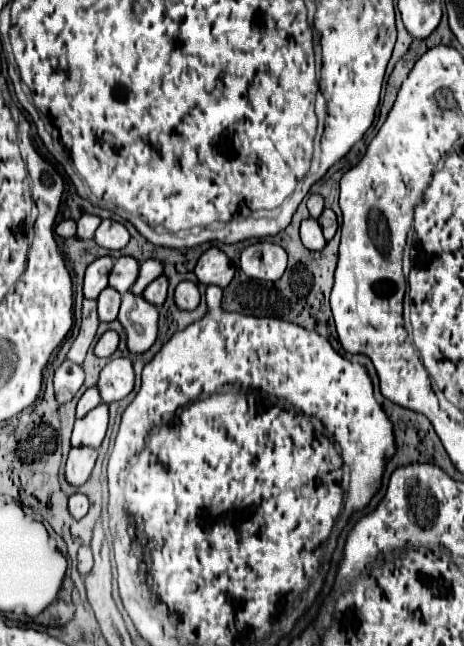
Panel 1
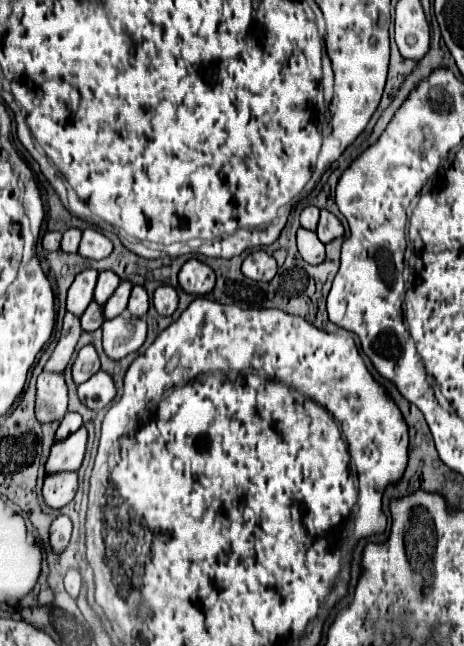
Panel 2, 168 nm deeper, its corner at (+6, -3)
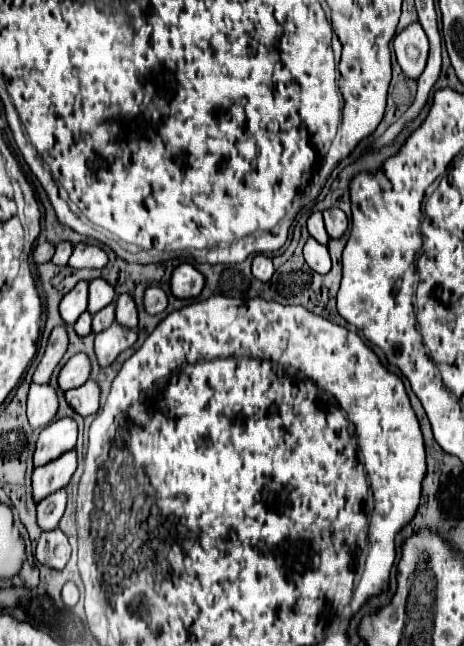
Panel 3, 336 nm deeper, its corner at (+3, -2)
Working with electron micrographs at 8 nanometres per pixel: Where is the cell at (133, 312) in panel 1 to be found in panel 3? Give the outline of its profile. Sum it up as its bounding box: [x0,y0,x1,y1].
[95,323,137,367]

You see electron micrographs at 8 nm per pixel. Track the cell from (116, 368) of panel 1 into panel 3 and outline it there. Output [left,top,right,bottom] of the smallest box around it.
[65,379,101,417]

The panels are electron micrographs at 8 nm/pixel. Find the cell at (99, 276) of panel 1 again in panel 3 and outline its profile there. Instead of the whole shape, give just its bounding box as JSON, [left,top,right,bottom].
[59,281,89,325]

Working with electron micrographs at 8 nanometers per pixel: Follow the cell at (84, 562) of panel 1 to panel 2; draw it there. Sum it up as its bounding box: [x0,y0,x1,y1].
[64,570,80,598]

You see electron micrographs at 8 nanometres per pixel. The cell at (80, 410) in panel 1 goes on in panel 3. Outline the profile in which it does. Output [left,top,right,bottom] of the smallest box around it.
[33,417,77,467]

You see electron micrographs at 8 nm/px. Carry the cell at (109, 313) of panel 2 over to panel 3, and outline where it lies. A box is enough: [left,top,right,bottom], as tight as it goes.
[93,301,115,333]

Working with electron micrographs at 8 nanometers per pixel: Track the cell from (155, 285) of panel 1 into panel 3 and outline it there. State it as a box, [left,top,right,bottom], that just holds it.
[117,293,139,327]

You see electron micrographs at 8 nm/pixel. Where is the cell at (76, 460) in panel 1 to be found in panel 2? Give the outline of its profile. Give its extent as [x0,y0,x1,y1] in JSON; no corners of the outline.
[42,472,78,510]

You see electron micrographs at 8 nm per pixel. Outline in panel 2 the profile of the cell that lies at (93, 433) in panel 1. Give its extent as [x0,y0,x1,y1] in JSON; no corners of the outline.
[44,426,86,474]

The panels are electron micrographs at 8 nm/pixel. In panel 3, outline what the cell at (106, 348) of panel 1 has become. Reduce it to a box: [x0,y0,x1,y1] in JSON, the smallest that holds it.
[59,353,91,391]

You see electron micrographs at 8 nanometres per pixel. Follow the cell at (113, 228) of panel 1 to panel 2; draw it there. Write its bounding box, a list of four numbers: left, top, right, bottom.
[78,228,112,260]

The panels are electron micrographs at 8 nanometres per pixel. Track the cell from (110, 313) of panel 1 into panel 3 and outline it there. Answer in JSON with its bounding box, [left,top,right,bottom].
[75,311,93,335]

